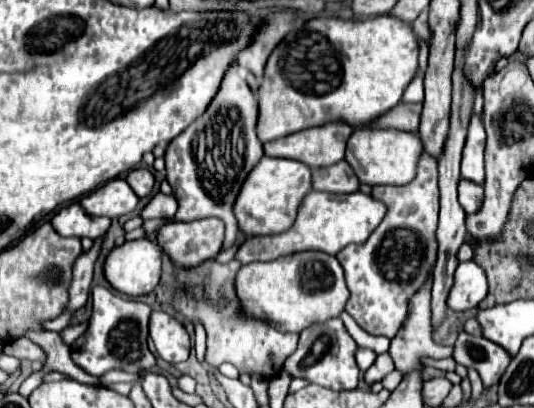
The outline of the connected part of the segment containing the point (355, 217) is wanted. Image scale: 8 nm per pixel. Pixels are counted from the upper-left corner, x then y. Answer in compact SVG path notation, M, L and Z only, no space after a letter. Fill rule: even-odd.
M310 191L306 195L306 201L302 201L302 209L298 209L298 217L294 225L286 233L276 233L270 237L246 237L244 243L240 243L234 259L244 265L252 261L270 261L288 253L298 253L308 249L336 255L340 249L344 249L350 243L364 243L370 237L370 233L378 227L384 213L386 207L380 201L360 191L350 195Z

